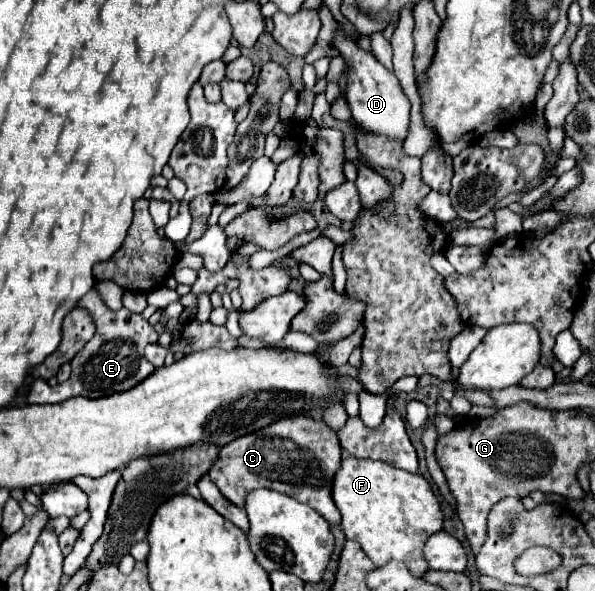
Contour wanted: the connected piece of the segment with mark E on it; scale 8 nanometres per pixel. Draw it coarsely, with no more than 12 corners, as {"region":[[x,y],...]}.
{"region":[[95,290],[79,300],[97,332],[67,382],[37,378],[31,404],[109,396],[155,370],[143,356],[159,334]]}

